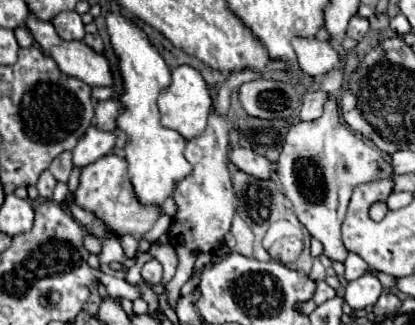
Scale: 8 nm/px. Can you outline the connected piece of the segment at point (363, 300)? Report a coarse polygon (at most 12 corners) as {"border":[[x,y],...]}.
{"border":[[374,275],[346,285],[344,299],[352,309],[366,309],[382,293]]}

